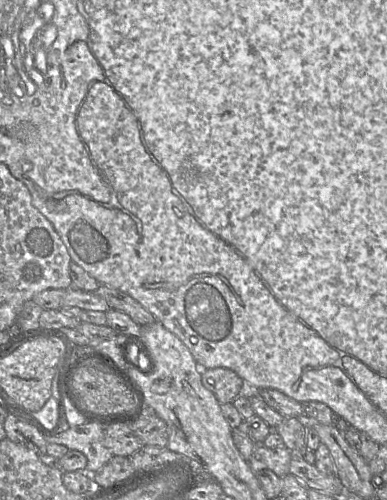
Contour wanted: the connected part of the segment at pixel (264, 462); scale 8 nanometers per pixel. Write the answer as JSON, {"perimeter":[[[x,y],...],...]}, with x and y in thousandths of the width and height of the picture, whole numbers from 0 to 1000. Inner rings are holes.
{"perimeter":[[[667,888],[641,924],[659,946],[695,938],[731,956],[747,948],[752,916],[755,902],[739,892],[687,894],[680,888]]]}

